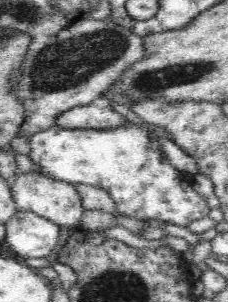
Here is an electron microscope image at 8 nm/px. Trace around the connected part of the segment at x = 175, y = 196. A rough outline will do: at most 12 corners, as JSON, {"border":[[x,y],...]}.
{"border":[[55,124],[38,174],[102,188],[117,211],[187,227],[211,211],[150,129]]}

